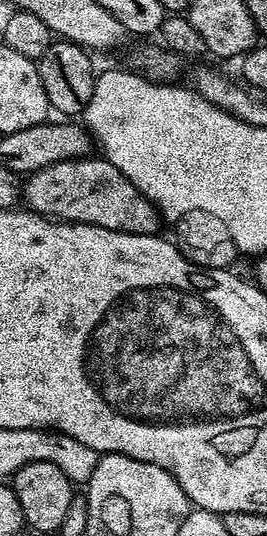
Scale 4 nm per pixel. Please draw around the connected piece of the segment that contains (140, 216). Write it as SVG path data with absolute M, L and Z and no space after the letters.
M87 156L85 158L73 158L57 162L51 166L45 166L29 175L24 182L24 202L27 207L35 214L41 214L42 217L60 222L87 222L100 228L109 230L119 230L125 234L158 234L158 222L160 215L149 200L142 195L105 156Z

